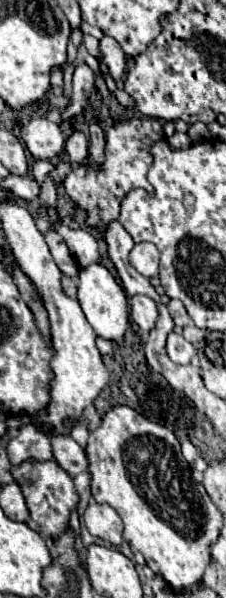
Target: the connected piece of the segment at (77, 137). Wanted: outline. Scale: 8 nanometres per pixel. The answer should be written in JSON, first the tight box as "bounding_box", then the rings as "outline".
{"bounding_box":[66,131,88,163],"outline":[[[74,131],[66,139],[66,153],[72,163],[82,163],[88,157],[88,137],[80,131]]]}

